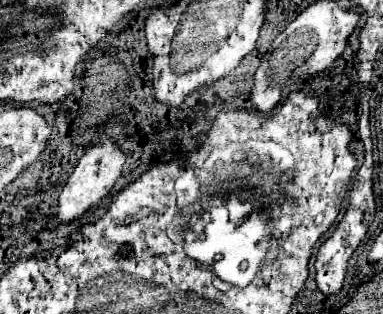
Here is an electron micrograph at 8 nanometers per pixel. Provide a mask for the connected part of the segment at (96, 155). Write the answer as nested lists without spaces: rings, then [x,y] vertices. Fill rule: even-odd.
[[[102,135],[102,139],[82,155],[82,159],[74,167],[72,175],[68,177],[68,181],[60,193],[60,199],[58,199],[56,221],[60,225],[68,225],[68,223],[76,221],[78,217],[82,217],[92,205],[100,203],[100,199],[110,193],[116,179],[120,177],[122,165],[124,165],[124,155],[120,153],[120,149],[114,145],[114,141],[110,137]]]

